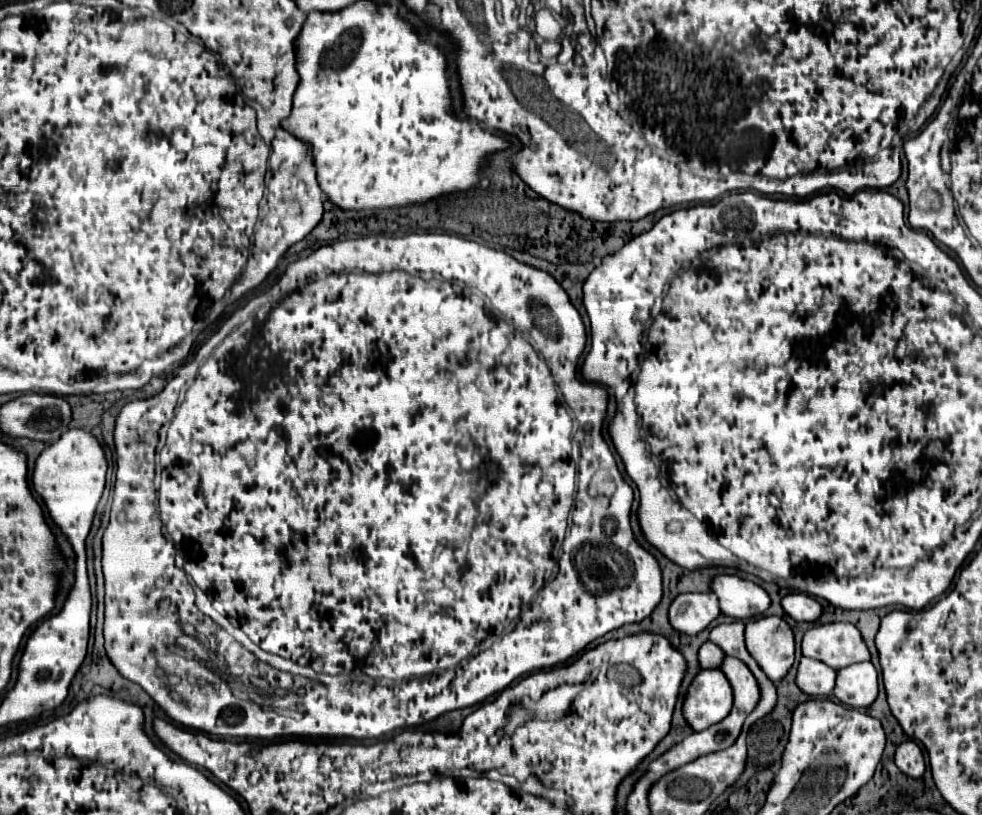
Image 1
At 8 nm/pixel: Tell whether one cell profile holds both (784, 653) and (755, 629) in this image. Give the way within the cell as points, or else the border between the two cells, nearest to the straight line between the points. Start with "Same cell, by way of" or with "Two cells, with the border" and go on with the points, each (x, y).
Same cell, by way of (770, 638)

